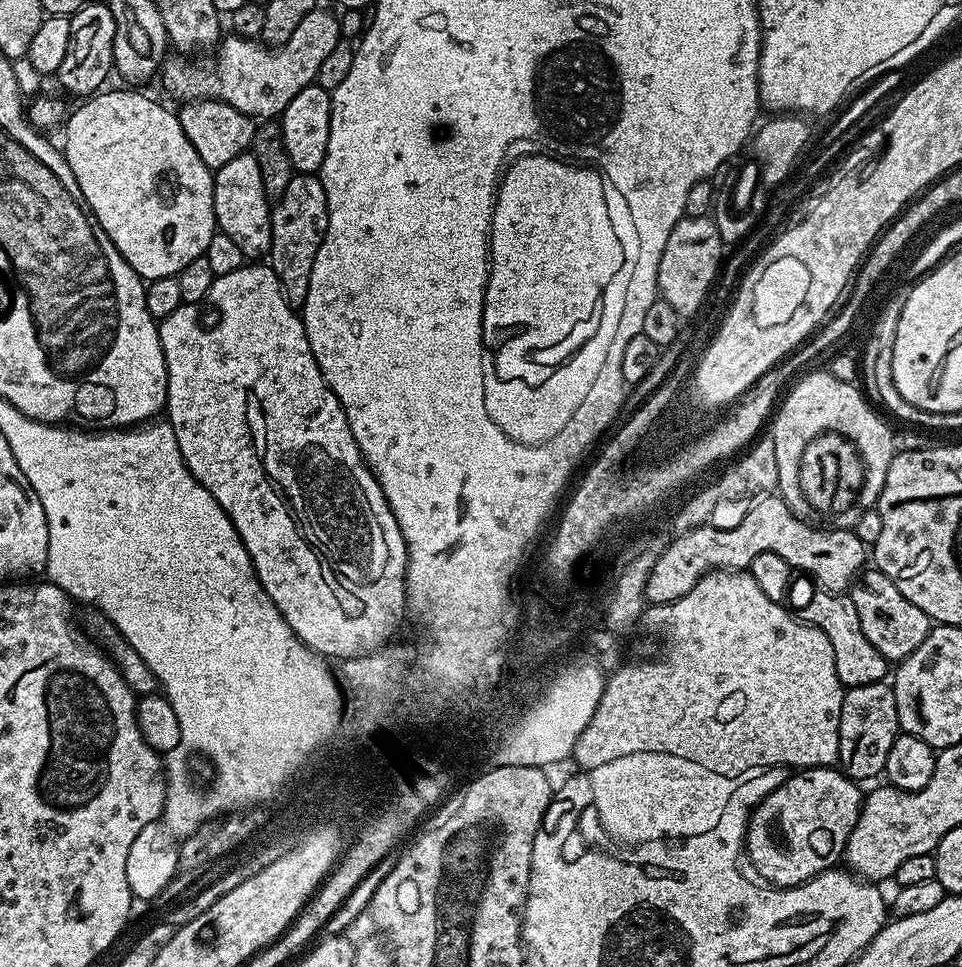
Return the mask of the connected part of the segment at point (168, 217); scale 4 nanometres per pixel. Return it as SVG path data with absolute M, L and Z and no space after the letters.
M124 88L118 89L117 92L108 91L101 90L87 97L83 102L77 103L80 105L73 112L71 109L62 128L64 131L64 144L62 143L64 157L78 182L78 190L82 190L84 203L87 204L89 212L100 223L102 230L110 238L110 242L114 242L118 254L122 254L122 258L126 258L128 265L139 274L141 280L147 282L167 276L177 277L182 269L190 266L190 262L194 262L194 258L204 255L205 250L210 246L210 238L218 231L214 214L213 169L208 168L206 162L202 162L202 158L198 158L198 150L194 150L194 146L190 146L190 138L186 138L186 134L182 134L180 118L175 111L171 112L170 109L163 108L158 101L151 100L150 97L143 96L140 92L127 92Z

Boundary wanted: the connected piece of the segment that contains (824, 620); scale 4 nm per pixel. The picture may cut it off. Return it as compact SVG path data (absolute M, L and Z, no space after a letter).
M816 590L804 604L802 619L830 638L830 646L834 646L834 666L845 689L870 686L887 677L888 668L890 672L889 661L884 659L881 652L874 650L874 646L870 646L870 638L862 634L862 622L858 622L858 610L854 610L851 595Z

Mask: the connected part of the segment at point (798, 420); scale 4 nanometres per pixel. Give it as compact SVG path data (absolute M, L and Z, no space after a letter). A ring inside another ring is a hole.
M826 370L811 372L812 371L809 371L807 374L804 374L809 374L809 376L801 375L799 379L787 389L786 395L779 401L778 407L775 409L774 415L770 420L770 435L774 442L774 458L778 458L778 482L780 483L778 492L782 499L790 506L790 510L793 514L799 516L800 519L809 522L819 522L821 525L830 528L851 529L859 522L860 515L863 514L863 512L875 509L876 499L882 494L882 486L886 482L886 470L890 470L890 462L894 455L892 432L888 429L887 422L864 401L864 396L859 392L859 387L857 387L856 384L842 382L838 378L834 378Z

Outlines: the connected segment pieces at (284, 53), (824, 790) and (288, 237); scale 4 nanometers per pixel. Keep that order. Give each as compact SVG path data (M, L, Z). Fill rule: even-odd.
M317 6L298 22L298 30L290 34L285 44L273 48L256 38L225 35L215 49L213 64L195 64L192 61L195 59L184 54L169 55L158 73L159 79L164 79L165 90L179 102L219 98L257 121L271 121L280 117L288 103L315 81L322 61L334 46L341 44L340 17L332 12L327 12L324 6Z
M836 766L793 771L782 786L764 798L750 817L746 856L752 859L751 871L765 885L797 888L818 874L837 867L864 805L865 793L860 792L860 788L857 781ZM772 819L776 819L776 828L780 831L780 844L770 832Z
M294 174L290 178L290 186L286 186L286 190L280 195L280 199L271 205L271 209L270 266L276 277L280 279L280 287L284 289L288 305L300 310L304 307L306 290L310 286L310 270L314 266L318 246L322 246L322 238L328 225L326 190L322 186L319 175Z

